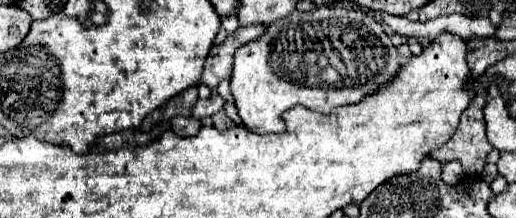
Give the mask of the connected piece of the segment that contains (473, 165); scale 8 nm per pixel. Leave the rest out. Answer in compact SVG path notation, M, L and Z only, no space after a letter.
M473 82L473 90L477 90L477 98L473 98L473 102L469 102L469 106L465 108L465 114L461 114L457 134L453 134L453 138L449 138L445 146L433 150L431 154L439 162L459 160L465 174L481 174L485 156L493 150L485 134L485 88L481 82Z

